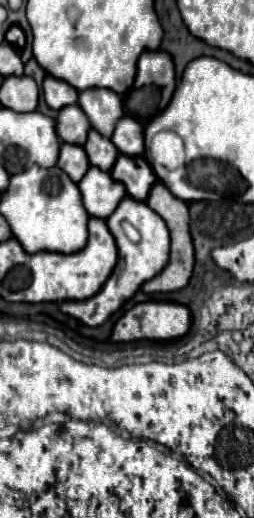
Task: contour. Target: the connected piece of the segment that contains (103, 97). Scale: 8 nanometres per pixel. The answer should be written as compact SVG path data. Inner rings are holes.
M85 89L79 93L79 107L87 113L91 127L111 137L115 123L123 117L123 103L111 89Z

